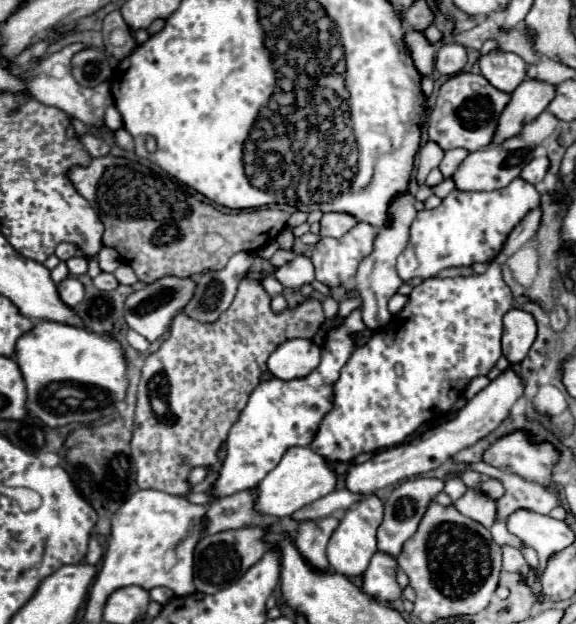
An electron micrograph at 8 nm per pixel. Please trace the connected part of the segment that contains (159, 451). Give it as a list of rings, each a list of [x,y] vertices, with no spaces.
[[[243,278],[237,288],[235,300],[219,316],[217,322],[199,324],[197,320],[191,320],[184,313],[176,315],[169,338],[165,338],[161,348],[145,360],[137,388],[131,456],[137,466],[139,488],[151,488],[173,496],[185,496],[191,490],[189,474],[193,468],[205,466],[211,468],[211,472],[217,472],[221,466],[217,450],[227,440],[229,428],[239,418],[239,412],[247,404],[249,394],[261,382],[261,374],[267,370],[265,362],[271,356],[271,352],[291,338],[311,340],[325,320],[321,302],[313,298],[303,300],[295,310],[285,310],[281,314],[275,314],[269,304],[271,298],[263,290],[263,286]]]

